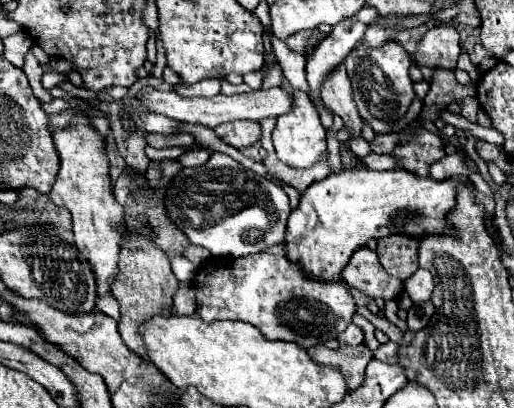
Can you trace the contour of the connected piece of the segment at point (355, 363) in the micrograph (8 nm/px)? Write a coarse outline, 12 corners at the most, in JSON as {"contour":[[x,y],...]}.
{"contour":[[325,345],[307,349],[309,357],[345,375],[347,389],[363,383],[367,363],[373,359],[367,345]]}

